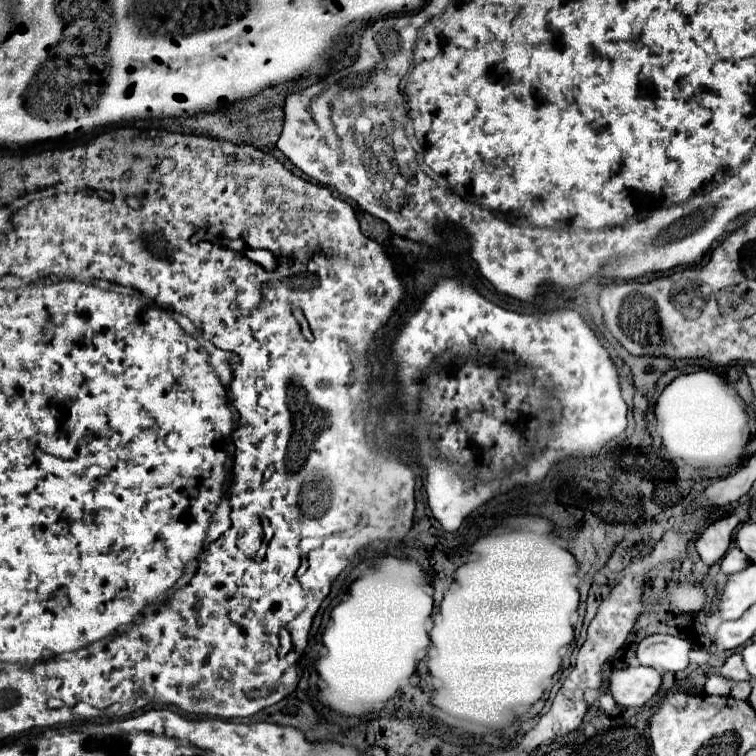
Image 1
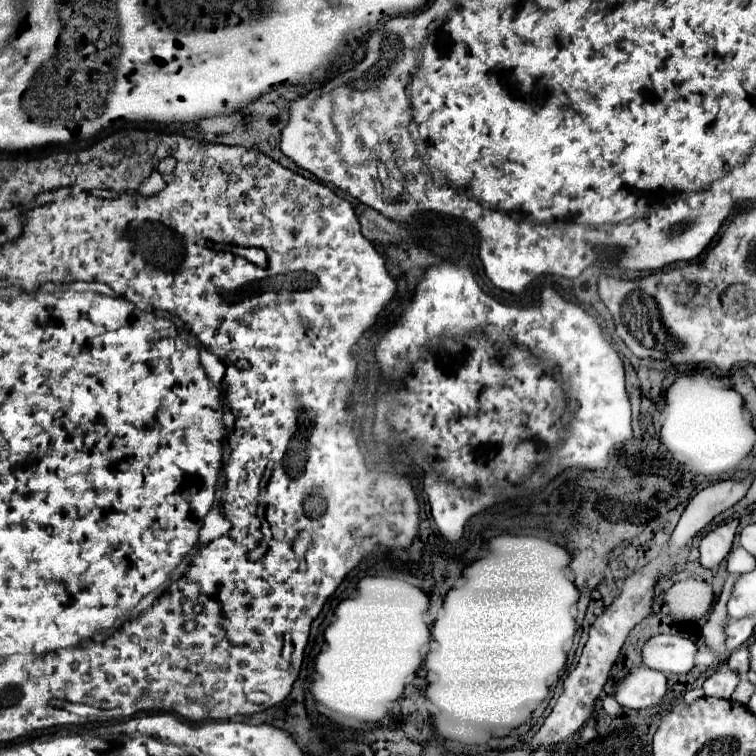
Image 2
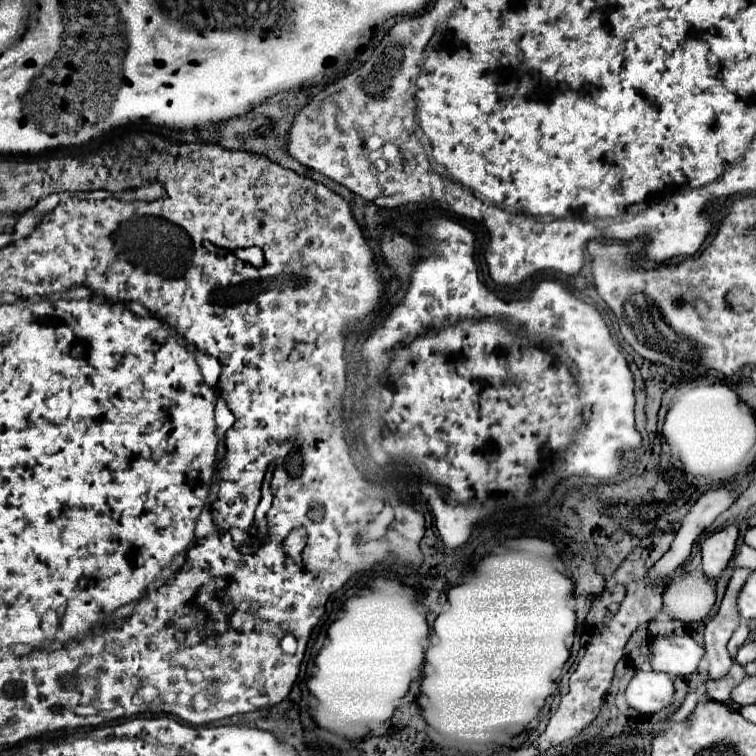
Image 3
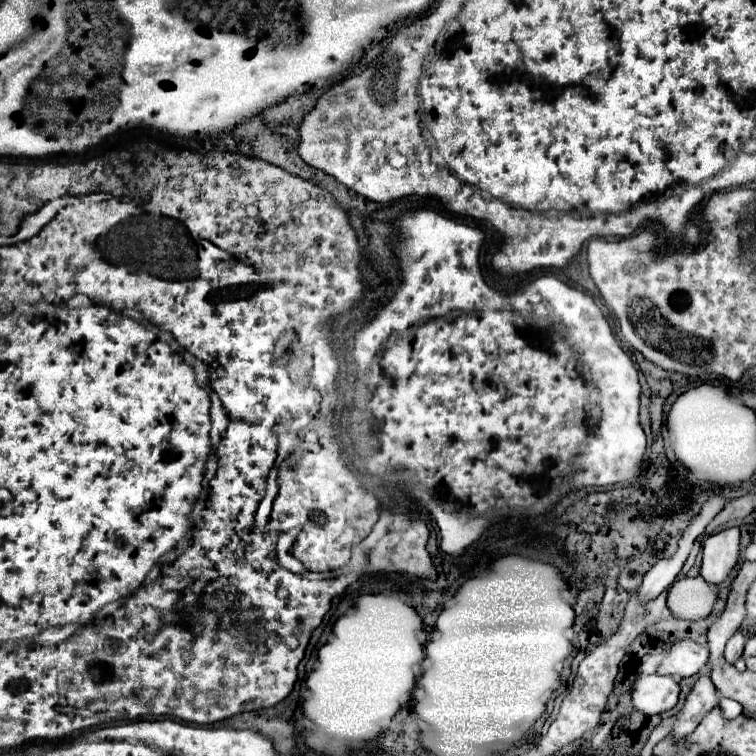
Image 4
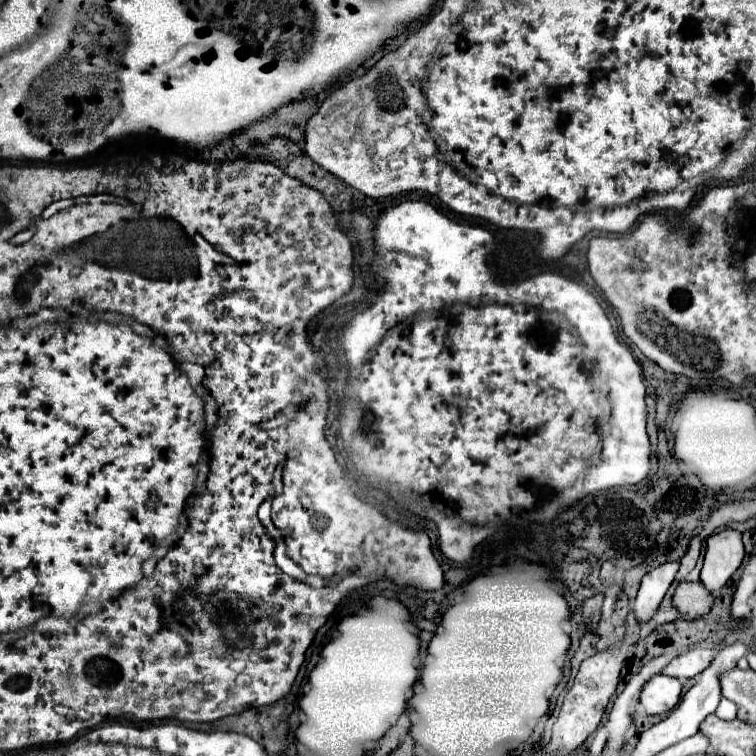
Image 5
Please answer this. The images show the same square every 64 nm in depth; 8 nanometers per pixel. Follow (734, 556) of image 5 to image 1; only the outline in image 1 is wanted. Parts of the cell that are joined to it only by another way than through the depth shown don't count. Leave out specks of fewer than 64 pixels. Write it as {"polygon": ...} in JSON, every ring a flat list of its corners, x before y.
{"polygon":[[730,514,724,520,712,522,698,536,698,540,694,544,696,544,696,550,698,550,700,558,704,560,704,564,712,566,726,554,726,550,730,546,730,540,732,540,732,532,738,526,738,522,740,522,740,518,736,514]]}

